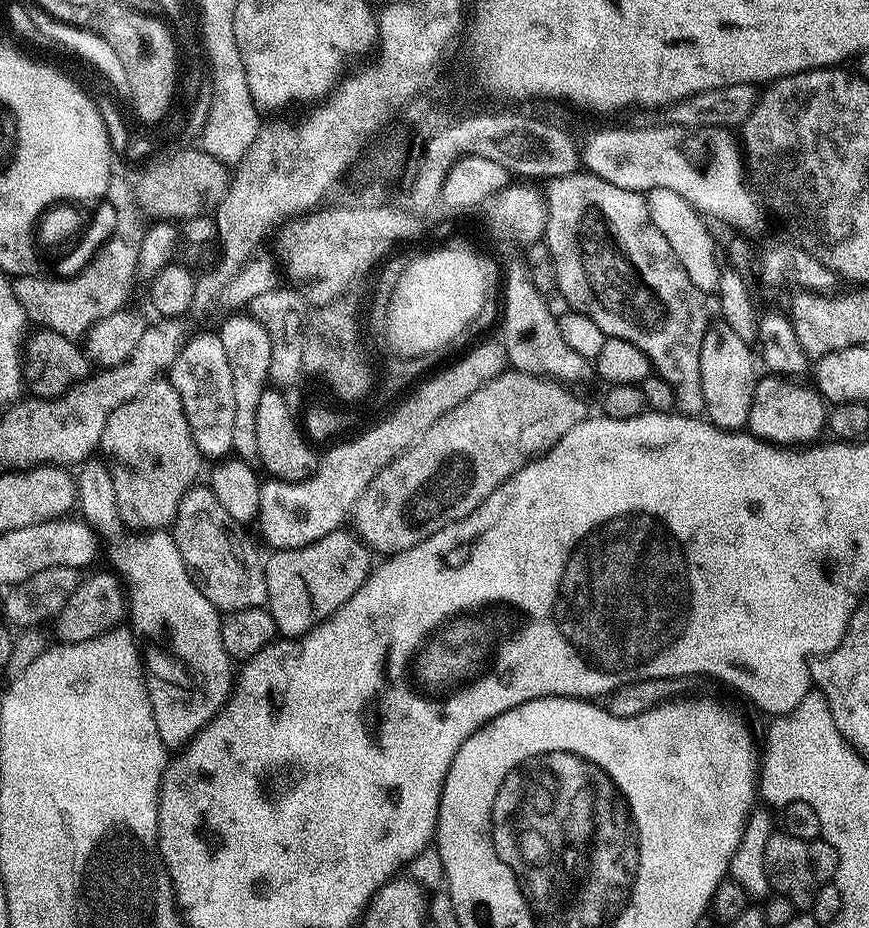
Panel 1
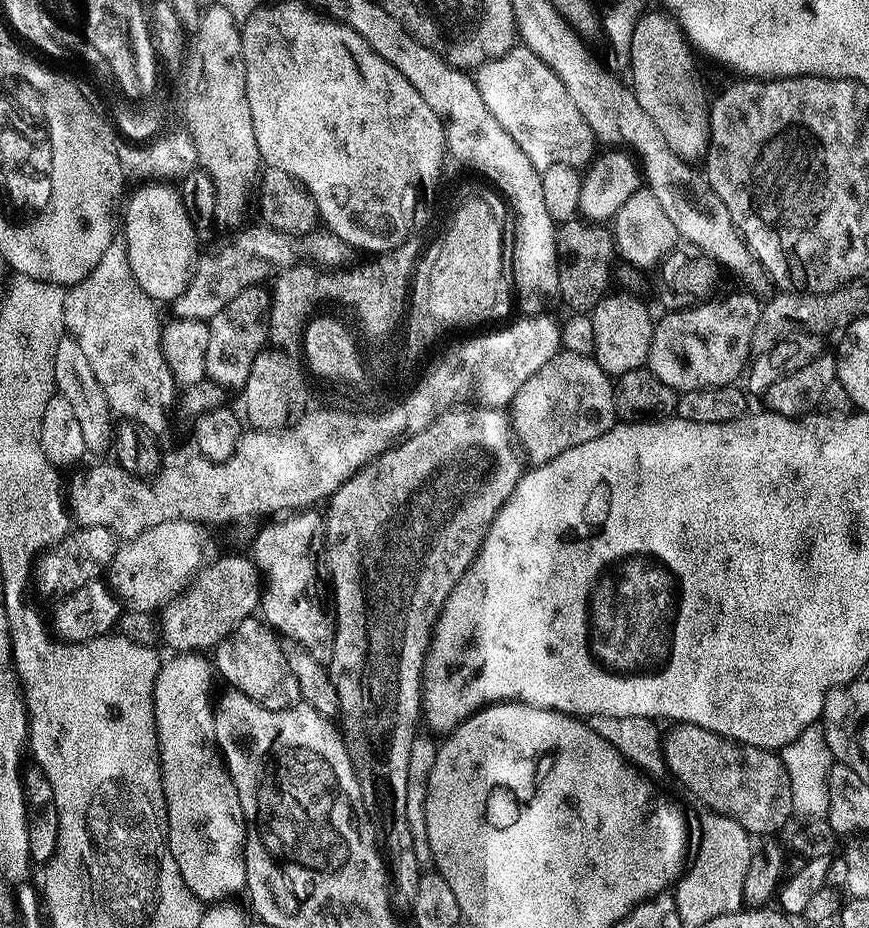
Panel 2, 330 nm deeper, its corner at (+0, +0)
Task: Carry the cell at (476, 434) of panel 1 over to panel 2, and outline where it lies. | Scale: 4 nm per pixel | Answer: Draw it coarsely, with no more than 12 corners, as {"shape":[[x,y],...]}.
{"shape":[[561,351],[516,392],[536,466],[618,423],[613,377]]}

